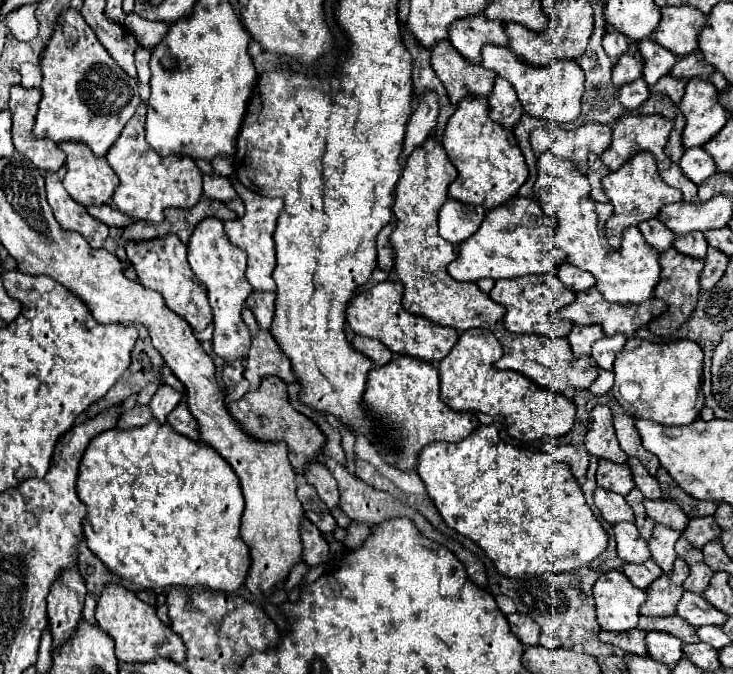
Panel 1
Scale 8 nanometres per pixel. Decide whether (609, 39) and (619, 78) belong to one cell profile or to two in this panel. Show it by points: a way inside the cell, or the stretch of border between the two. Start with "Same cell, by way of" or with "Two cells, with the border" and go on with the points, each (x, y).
Two cells, with the border (614, 62), (617, 61), (617, 59), (623, 57), (625, 53), (627, 53), (628, 48), (631, 46), (631, 43)

